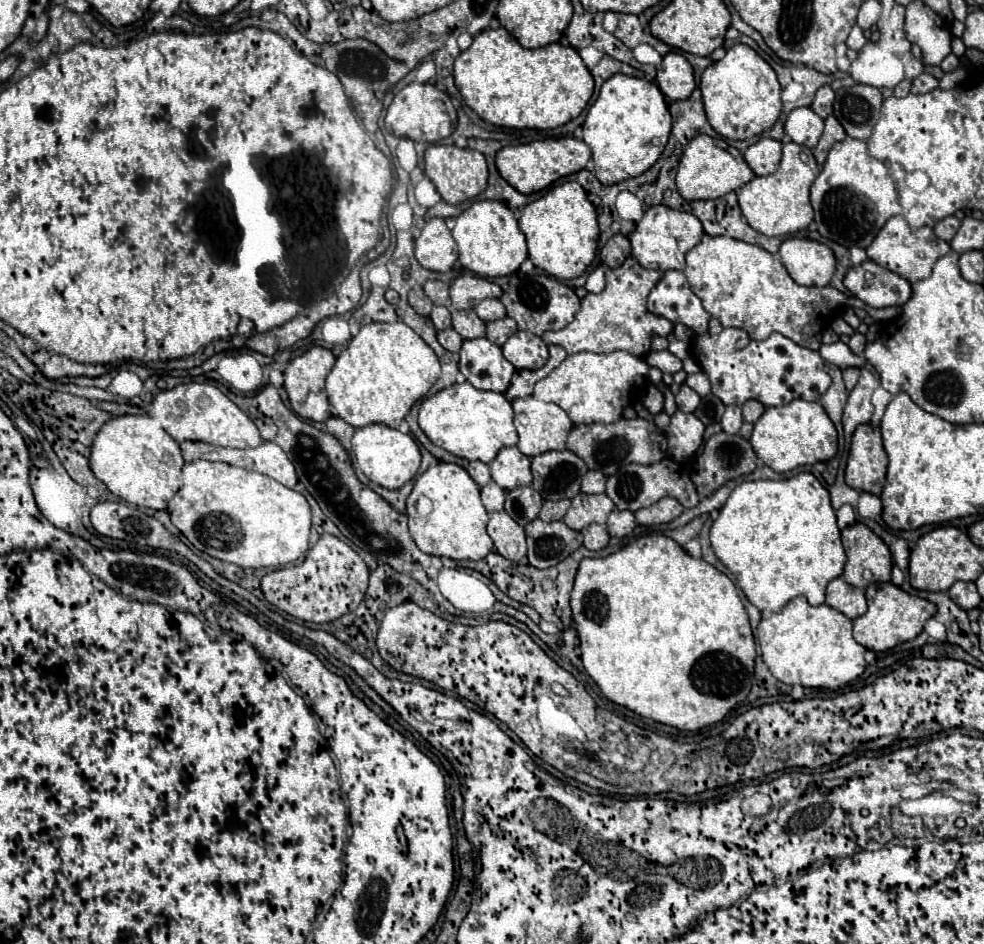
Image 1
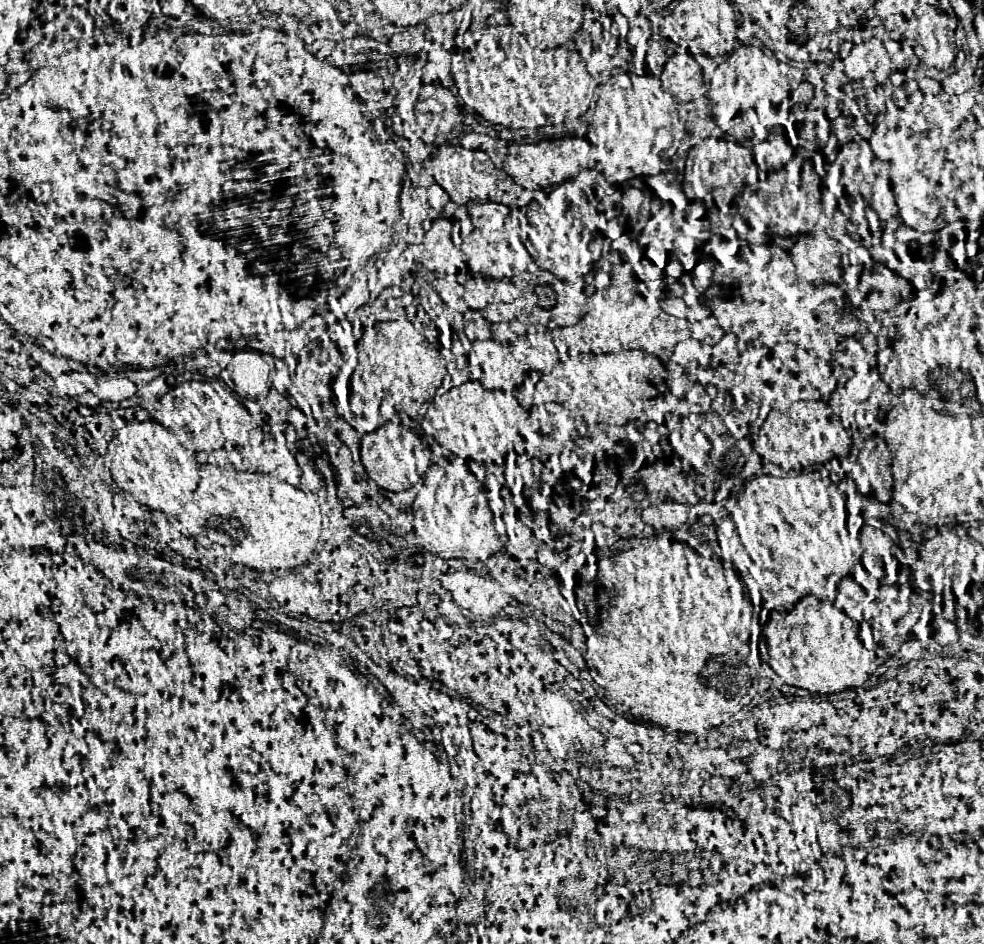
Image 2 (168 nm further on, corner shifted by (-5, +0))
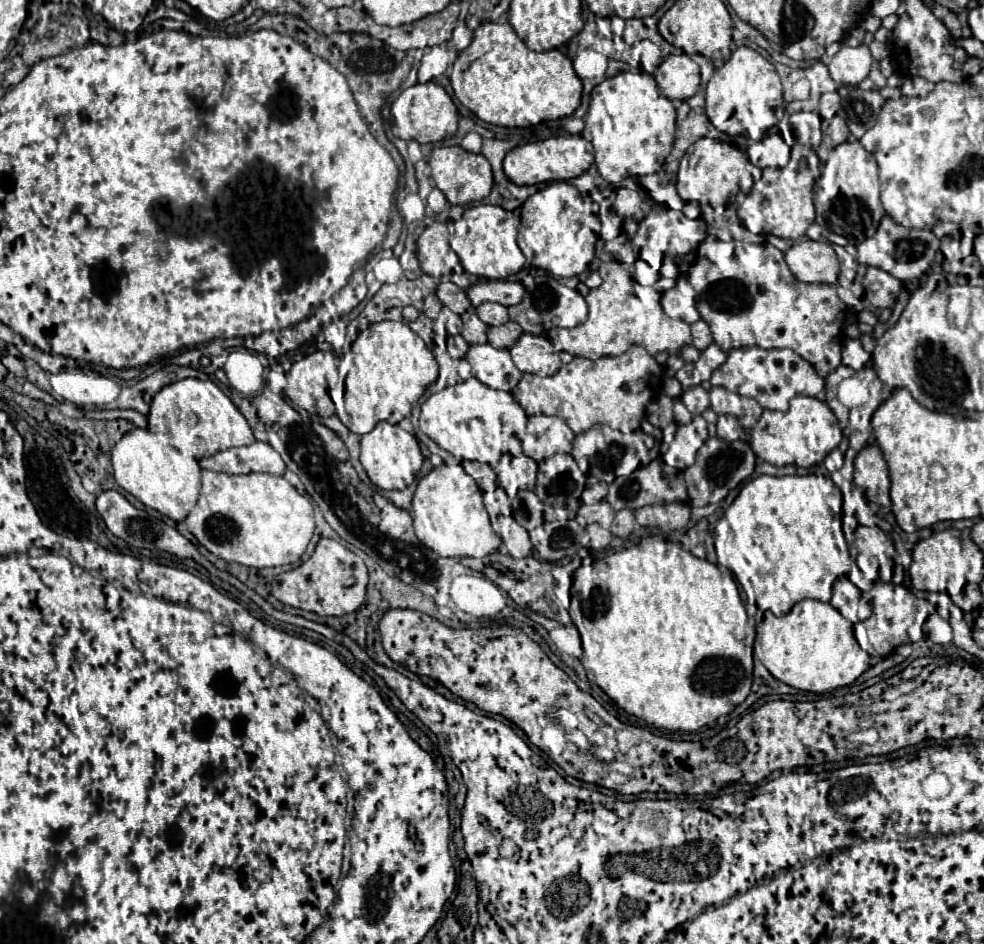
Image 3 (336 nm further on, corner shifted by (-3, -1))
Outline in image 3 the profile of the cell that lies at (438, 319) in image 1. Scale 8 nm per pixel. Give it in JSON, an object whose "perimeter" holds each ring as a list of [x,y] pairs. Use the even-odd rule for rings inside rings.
{"perimeter":[[[444,307],[442,315],[446,317],[446,331],[448,331],[448,335],[456,335],[456,333],[462,331],[462,321],[460,321],[460,317],[456,313],[452,313],[450,309]]]}

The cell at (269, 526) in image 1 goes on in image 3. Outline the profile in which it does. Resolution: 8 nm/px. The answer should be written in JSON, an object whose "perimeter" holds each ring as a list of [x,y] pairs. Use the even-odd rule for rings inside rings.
{"perimeter":[[[202,469],[198,503],[184,523],[198,543],[216,557],[254,569],[298,563],[316,527],[310,501],[284,477],[268,473],[216,473],[208,469]]]}

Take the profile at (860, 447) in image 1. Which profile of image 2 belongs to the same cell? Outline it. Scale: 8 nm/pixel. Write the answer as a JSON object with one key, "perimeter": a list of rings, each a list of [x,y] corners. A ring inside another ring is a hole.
{"perimeter":[[[870,436],[864,440],[856,466],[860,466],[860,472],[852,472],[852,480],[858,490],[880,502],[888,502],[892,492],[892,474],[882,436]]]}

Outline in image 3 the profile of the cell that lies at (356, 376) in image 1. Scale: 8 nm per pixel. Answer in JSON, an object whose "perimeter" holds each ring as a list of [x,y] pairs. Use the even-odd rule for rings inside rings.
{"perimeter":[[[380,321],[372,323],[366,331],[358,335],[352,343],[351,351],[341,358],[339,380],[330,397],[335,405],[335,413],[340,421],[356,435],[370,433],[380,421],[388,421],[392,425],[400,423],[404,417],[412,413],[418,399],[424,395],[426,387],[432,385],[438,377],[438,363],[432,351],[424,345],[424,341],[402,321]]]}

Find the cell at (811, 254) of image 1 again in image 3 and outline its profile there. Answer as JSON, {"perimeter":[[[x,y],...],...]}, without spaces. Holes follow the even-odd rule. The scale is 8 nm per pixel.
{"perimeter":[[[798,241],[786,251],[786,263],[804,283],[836,283],[838,279],[838,257],[830,243]]]}

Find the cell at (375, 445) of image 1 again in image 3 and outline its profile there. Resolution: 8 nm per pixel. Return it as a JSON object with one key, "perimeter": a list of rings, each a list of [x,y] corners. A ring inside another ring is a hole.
{"perimeter":[[[380,421],[370,433],[360,437],[360,463],[368,473],[368,479],[378,489],[406,489],[414,483],[416,473],[422,467],[422,453],[418,439],[404,431],[400,425],[390,425],[388,421]]]}

